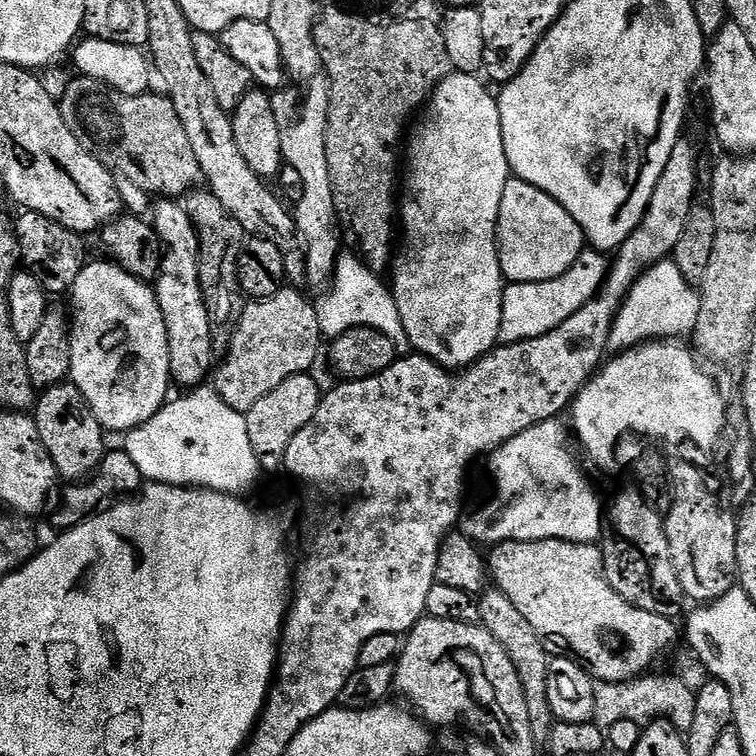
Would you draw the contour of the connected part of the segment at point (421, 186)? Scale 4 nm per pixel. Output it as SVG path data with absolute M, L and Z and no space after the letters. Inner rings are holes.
M453 71L432 91L432 95L419 117L419 120L421 119L420 125L417 128L415 125L407 137L406 168L408 164L408 177L405 180L403 177L402 199L398 204L398 220L402 225L402 243L395 253L394 267L391 269L391 272L393 271L392 280L390 279L392 297L398 306L398 314L402 317L402 326L406 326L406 338L412 343L412 352L430 358L435 364L440 364L449 370L467 370L483 356L487 356L493 348L497 347L502 326L502 298L506 281L500 269L500 255L496 245L496 223L502 206L502 190L506 190L506 182L510 179L510 169L506 158L506 146L502 142L500 105L497 97L493 93L492 96L488 93L489 85L483 79L480 81L480 78L476 74Z

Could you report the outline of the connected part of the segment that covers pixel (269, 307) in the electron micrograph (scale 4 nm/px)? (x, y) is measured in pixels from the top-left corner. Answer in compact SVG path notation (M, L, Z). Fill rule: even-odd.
M285 286L268 300L245 303L240 322L232 333L232 343L226 349L228 358L214 372L216 391L234 410L247 414L261 398L270 394L270 390L282 386L286 378L294 378L311 369L320 352L322 333L316 304L308 301L304 294Z

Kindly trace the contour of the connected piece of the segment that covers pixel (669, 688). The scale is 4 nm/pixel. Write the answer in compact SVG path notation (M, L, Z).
M646 674L627 680L625 683L596 680L593 686L593 723L602 729L609 730L618 723L634 723L644 728L656 719L665 719L671 721L675 728L686 734L694 722L696 693L687 688L677 675L670 674L670 676L662 677L652 675Z

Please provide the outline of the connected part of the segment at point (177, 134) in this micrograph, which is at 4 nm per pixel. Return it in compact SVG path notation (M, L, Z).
M79 79L72 80L65 86L64 97L61 95L58 100L60 113L66 126L70 126L74 138L78 138L84 149L94 154L94 158L98 158L98 162L102 162L109 172L134 182L146 193L157 192L157 197L160 198L180 198L180 195L183 197L199 185L196 183L201 183L198 157L190 146L190 137L182 126L182 118L178 118L178 110L174 110L174 102L170 102L167 95L131 96L115 92L112 88L105 88L103 84L97 84L94 80Z

